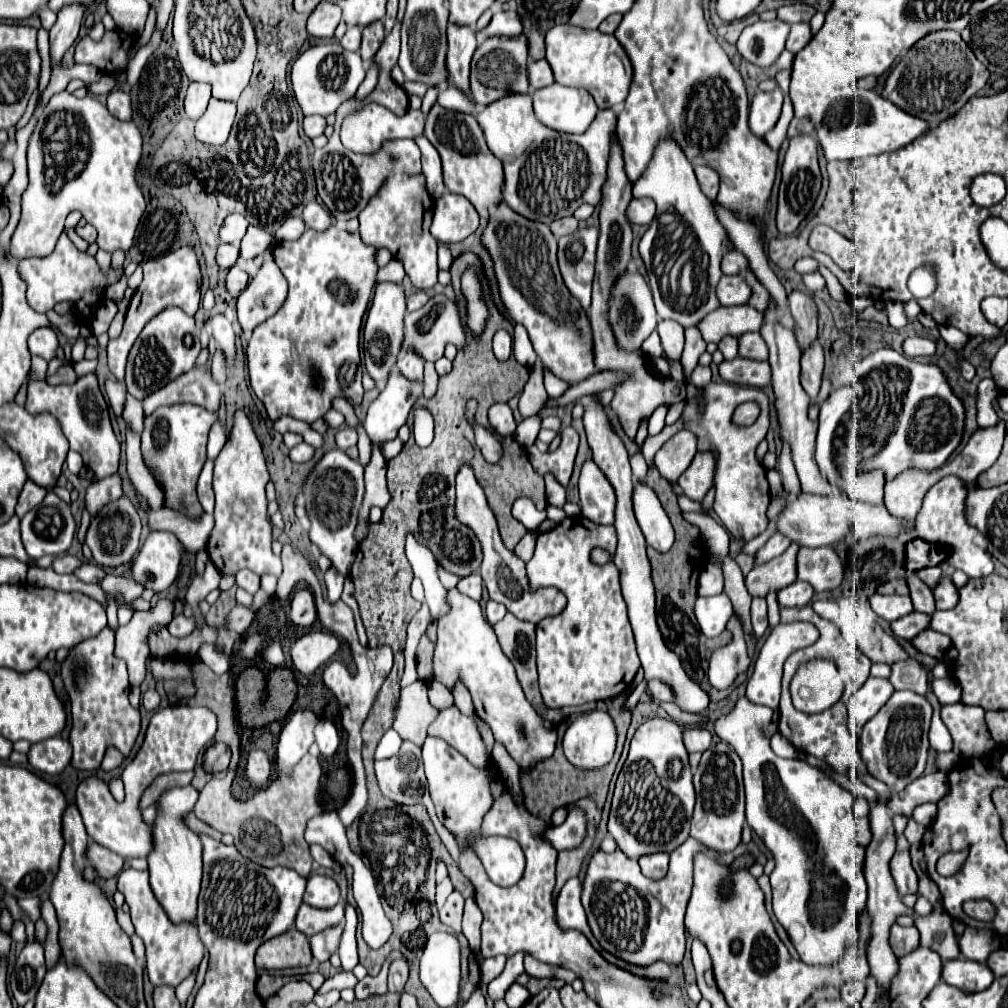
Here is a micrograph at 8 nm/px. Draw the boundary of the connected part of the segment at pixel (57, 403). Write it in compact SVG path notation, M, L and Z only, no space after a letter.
M94 373L78 377L70 385L48 385L46 381L32 381L28 383L26 393L26 405L24 409L30 415L50 413L60 423L60 429L64 437L70 443L70 449L78 451L84 459L84 465L94 471L98 479L104 479L108 475L114 475L118 471L120 461L120 443L112 431L108 405L100 393L98 379Z

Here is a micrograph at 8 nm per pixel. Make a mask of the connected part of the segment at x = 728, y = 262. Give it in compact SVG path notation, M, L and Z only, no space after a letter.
M730 251L728 255L724 255L720 267L724 275L736 275L748 267L748 259L740 251Z

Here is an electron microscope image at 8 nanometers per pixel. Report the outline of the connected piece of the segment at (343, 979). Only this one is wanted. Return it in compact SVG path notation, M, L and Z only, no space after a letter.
M338 971L338 973L334 973L332 977L328 977L328 979L324 981L324 985L320 987L320 993L326 993L326 991L330 991L330 989L354 987L356 983L358 983L358 979L356 979L352 973L348 973L348 971Z

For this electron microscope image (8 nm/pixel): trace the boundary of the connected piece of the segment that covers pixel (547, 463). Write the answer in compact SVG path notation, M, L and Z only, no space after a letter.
M564 427L560 429L558 449L552 453L530 453L530 461L540 475L550 471L566 487L572 475L576 449L578 449L578 433L572 427Z

